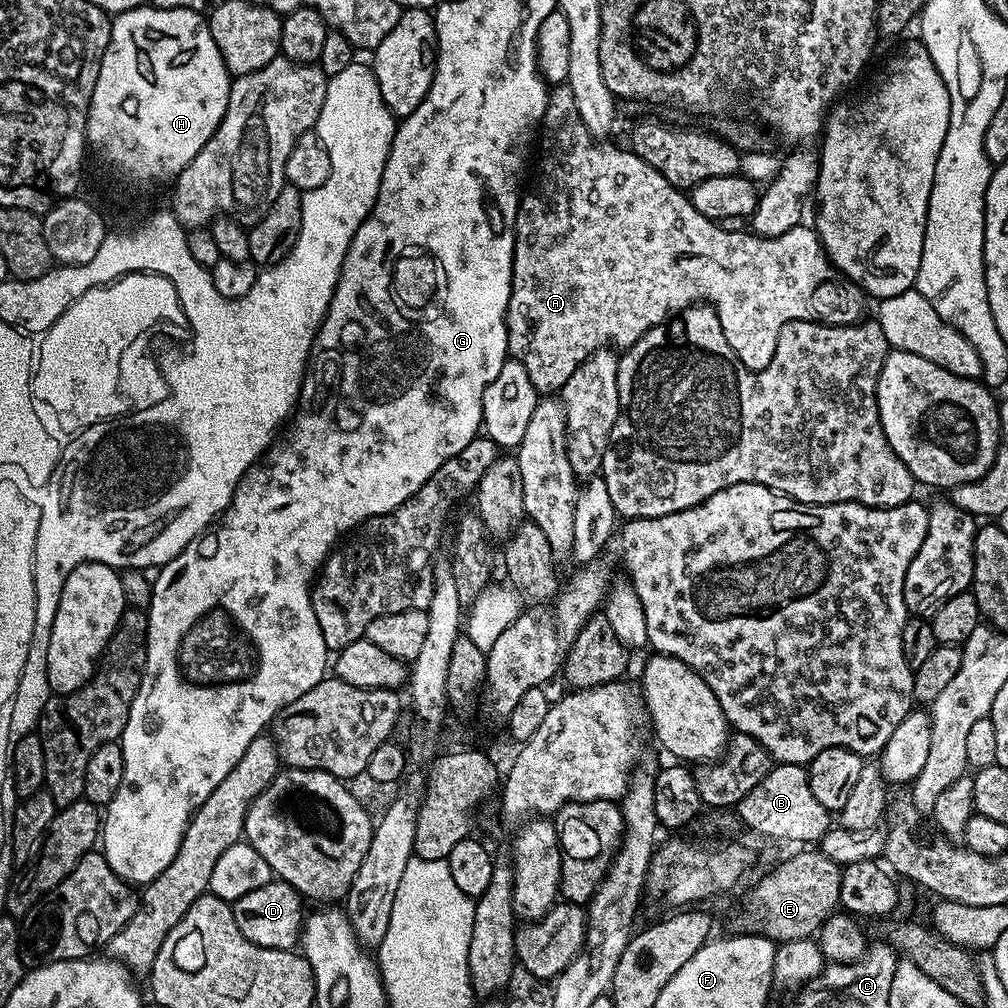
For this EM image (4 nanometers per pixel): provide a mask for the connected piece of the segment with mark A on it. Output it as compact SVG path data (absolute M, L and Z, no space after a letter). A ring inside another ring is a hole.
M556 86L549 91L548 105L542 125L542 135L538 140L540 161L536 164L536 181L532 189L523 193L520 208L516 212L516 245L514 246L514 262L512 263L512 289L506 314L506 330L508 331L508 355L513 360L522 362L530 374L530 382L534 382L537 393L556 394L563 388L566 378L588 360L591 352L598 348L615 346L623 350L629 348L642 334L659 324L665 323L692 307L693 304L710 304L718 314L718 322L726 334L726 342L736 351L740 363L752 372L760 372L770 366L770 358L774 358L774 350L778 342L778 334L782 326L795 320L815 320L818 324L859 324L865 319L864 289L853 280L842 275L826 254L820 235L812 226L801 226L794 230L786 230L786 234L778 234L778 238L758 236L751 231L731 233L724 230L719 222L706 218L694 210L691 199L681 189L676 188L654 166L642 162L638 154L627 147L615 148L612 142L601 142L593 136L592 131L582 122L582 114L578 114L578 105L574 102L574 94L567 86Z

